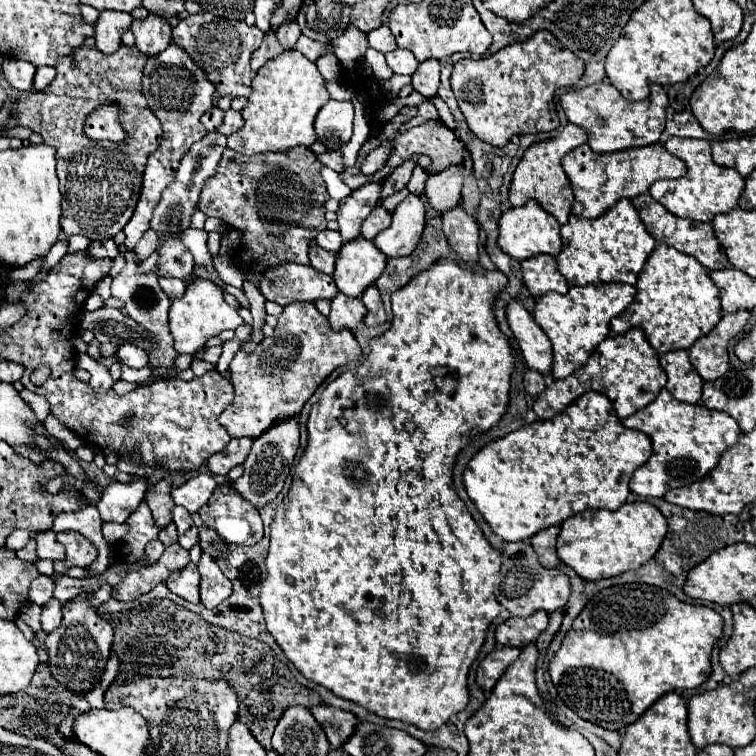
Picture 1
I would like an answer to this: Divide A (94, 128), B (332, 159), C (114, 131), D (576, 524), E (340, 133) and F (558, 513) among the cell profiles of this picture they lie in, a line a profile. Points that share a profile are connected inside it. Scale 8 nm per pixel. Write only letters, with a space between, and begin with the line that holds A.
A C
B
D
E
F

